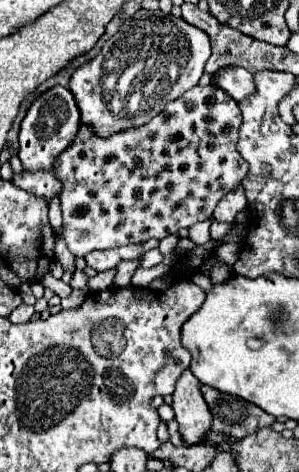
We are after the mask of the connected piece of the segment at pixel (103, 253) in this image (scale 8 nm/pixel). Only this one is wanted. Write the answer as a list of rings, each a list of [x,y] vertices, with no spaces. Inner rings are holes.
[[[94,250],[90,254],[84,256],[88,266],[92,266],[96,272],[104,272],[110,268],[116,268],[116,264],[120,262],[120,256],[116,254],[116,250]]]

